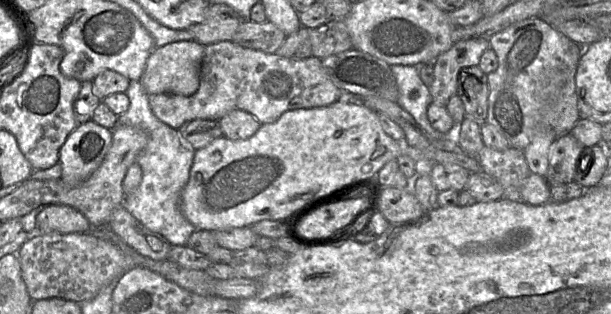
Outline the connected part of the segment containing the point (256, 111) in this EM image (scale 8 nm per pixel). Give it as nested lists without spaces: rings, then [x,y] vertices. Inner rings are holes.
[[[220,41],[205,46],[200,71],[198,90],[190,96],[177,94],[148,95],[149,105],[155,116],[173,129],[178,130],[184,123],[194,119],[220,120],[232,110],[240,109],[253,115],[260,123],[273,123],[286,111],[328,106],[348,94],[343,93],[331,80],[321,59],[310,56],[304,59],[291,59],[245,48],[233,41]]]

